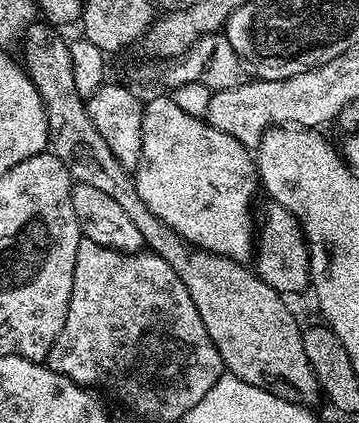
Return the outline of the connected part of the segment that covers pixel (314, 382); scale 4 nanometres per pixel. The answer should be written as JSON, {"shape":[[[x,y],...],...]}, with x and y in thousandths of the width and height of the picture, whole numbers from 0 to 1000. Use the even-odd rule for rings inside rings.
{"shape":[[[106,45],[72,69],[72,80],[61,85],[56,99],[72,130],[70,161],[128,248],[139,303],[136,359],[150,362],[156,376],[178,385],[178,395],[189,395],[195,416],[214,435],[267,442],[290,452],[290,461],[323,470],[323,480],[334,480],[334,492],[357,506],[357,518],[368,518],[368,530],[390,546],[398,582],[415,596],[446,603],[446,612],[457,612],[468,631],[479,631],[490,650],[501,650],[501,669],[524,678],[524,697],[535,697],[535,716],[546,716],[546,735],[557,735],[557,754],[568,754],[568,773],[579,773],[579,792],[591,792],[591,811],[602,811],[602,830],[613,830],[613,849],[638,889],[680,905],[702,905],[702,915],[724,915],[794,948],[875,962],[886,939],[891,948],[886,898],[875,894],[875,879],[858,858],[858,839],[847,839],[844,771],[830,771],[816,735],[797,723],[799,704],[758,678],[747,678],[747,669],[735,669],[735,660],[724,660],[705,634],[688,631],[677,619],[649,617],[643,608],[616,608],[565,589],[543,589],[510,560],[490,556],[479,537],[468,537],[454,522],[435,518],[423,499],[412,499],[412,480],[401,480],[401,470],[390,470],[379,452],[365,402],[334,395],[334,376],[323,376],[323,366],[312,366],[312,348],[290,338],[290,319],[279,319],[279,310],[256,300],[256,281],[245,281],[237,236],[223,225],[223,215],[212,215],[212,194],[201,180],[195,97],[173,90],[162,78],[170,76],[153,61]]]}

